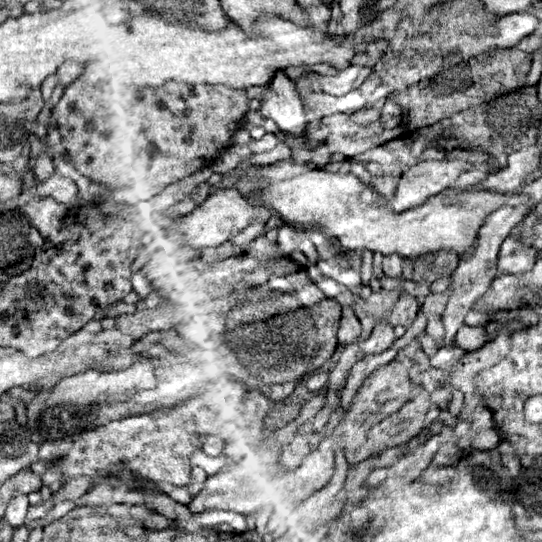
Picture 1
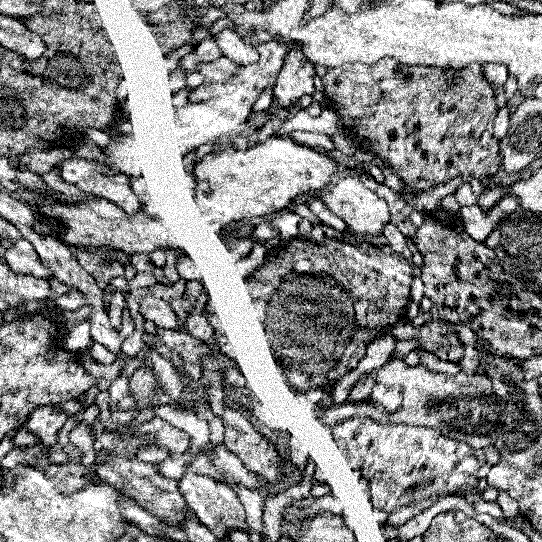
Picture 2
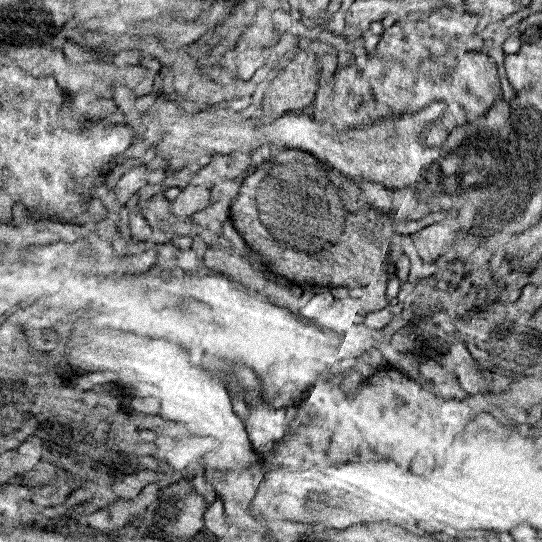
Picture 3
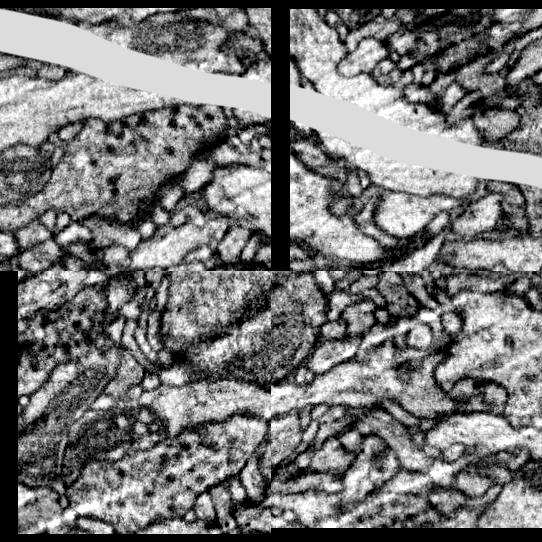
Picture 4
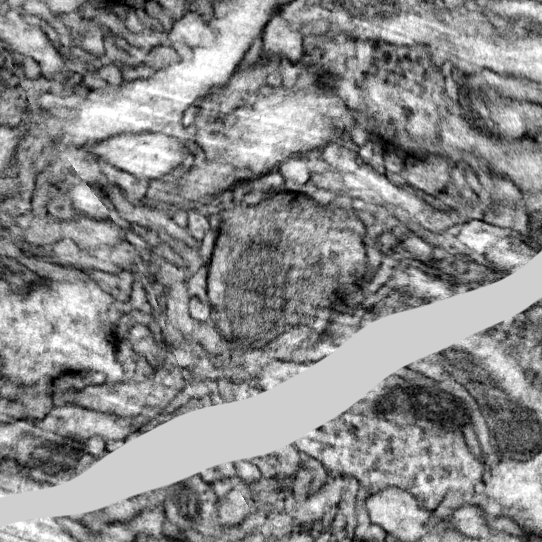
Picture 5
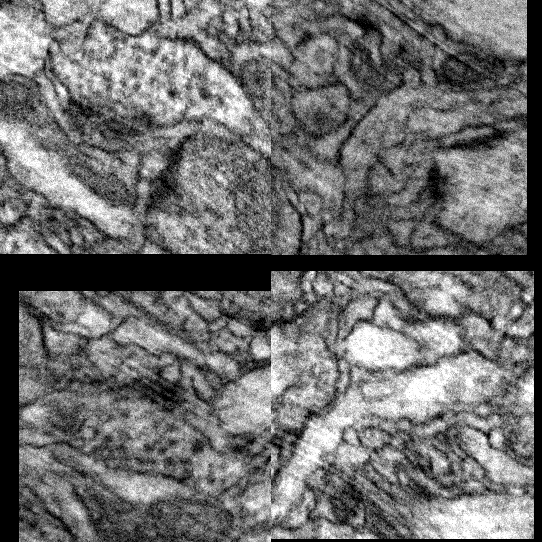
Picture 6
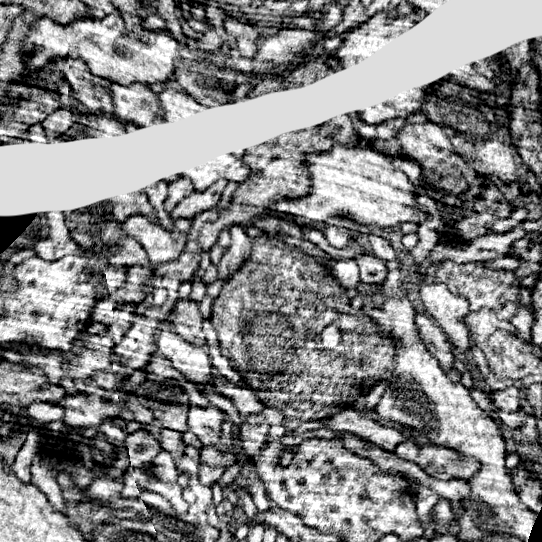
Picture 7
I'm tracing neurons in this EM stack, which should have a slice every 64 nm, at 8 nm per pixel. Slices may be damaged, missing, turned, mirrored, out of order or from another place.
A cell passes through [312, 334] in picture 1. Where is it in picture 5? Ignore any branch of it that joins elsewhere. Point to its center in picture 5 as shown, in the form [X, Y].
[267, 273]

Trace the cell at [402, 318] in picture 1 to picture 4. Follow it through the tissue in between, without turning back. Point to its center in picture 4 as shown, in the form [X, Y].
[359, 318]

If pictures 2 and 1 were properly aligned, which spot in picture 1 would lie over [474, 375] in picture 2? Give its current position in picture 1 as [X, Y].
[75, 375]

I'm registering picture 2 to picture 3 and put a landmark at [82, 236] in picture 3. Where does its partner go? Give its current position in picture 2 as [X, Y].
[65, 284]

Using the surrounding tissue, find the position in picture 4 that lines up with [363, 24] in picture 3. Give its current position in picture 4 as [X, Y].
[213, 514]

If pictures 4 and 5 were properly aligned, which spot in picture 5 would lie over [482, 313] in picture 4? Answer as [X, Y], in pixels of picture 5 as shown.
[76, 304]

